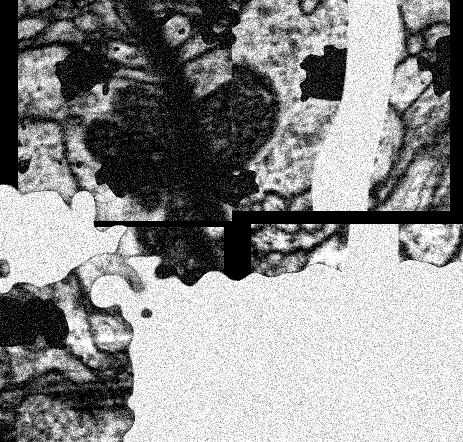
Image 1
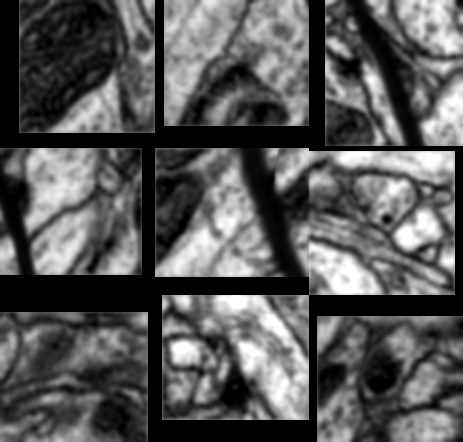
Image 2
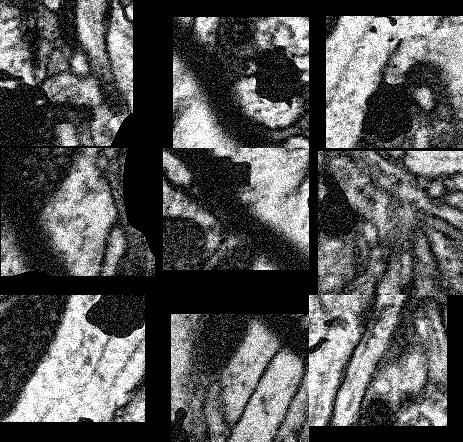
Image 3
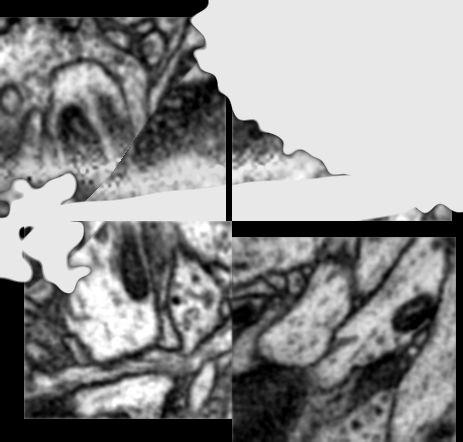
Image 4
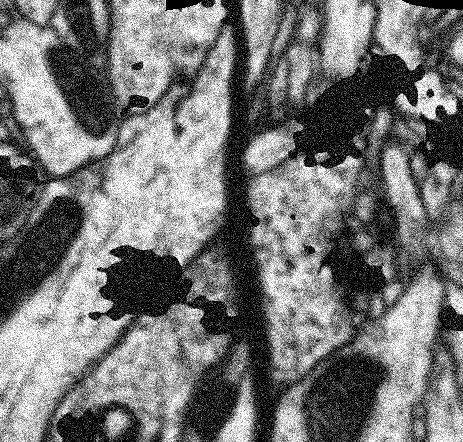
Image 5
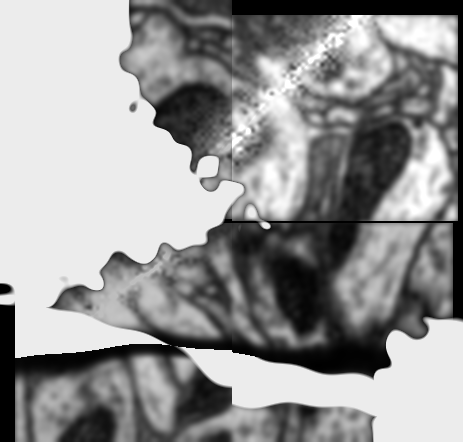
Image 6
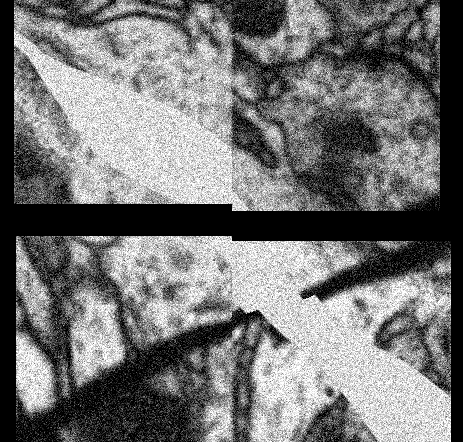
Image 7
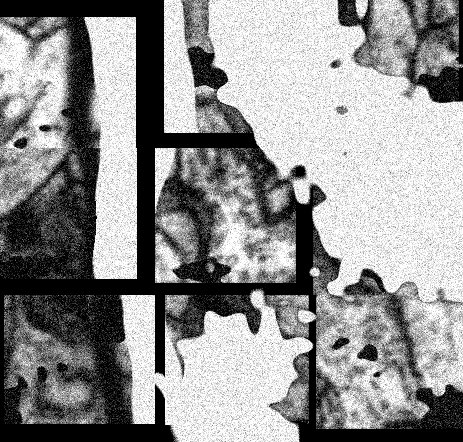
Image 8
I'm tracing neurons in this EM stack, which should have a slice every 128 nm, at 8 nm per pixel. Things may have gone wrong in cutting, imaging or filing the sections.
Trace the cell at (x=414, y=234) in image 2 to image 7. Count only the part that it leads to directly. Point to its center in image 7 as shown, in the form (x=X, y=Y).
(x=88, y=198)

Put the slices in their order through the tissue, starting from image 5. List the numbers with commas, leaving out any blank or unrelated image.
5, 3, 2, 8, 6, 1, 4, 7

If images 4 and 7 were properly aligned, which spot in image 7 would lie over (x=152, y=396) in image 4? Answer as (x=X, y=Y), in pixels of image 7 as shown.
(x=272, y=425)

